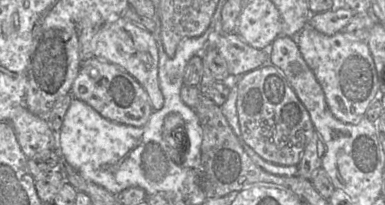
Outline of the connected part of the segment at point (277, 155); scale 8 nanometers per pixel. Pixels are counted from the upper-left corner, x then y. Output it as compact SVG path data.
M264 64L233 79L236 79L237 113L244 142L266 161L297 166L306 144L317 132L285 75L276 66Z

